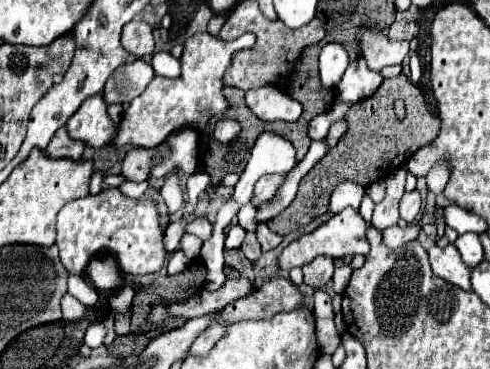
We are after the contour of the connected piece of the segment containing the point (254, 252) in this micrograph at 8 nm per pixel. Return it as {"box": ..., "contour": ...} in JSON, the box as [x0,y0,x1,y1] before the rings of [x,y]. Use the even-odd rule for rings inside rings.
{"box":[242,232,260,260],"contour":[[[248,232],[246,234],[246,240],[244,240],[244,244],[242,244],[242,252],[246,254],[246,258],[248,260],[258,260],[258,256],[260,256],[260,246],[258,246],[258,240],[256,240],[256,236],[252,234],[252,232]]]}

